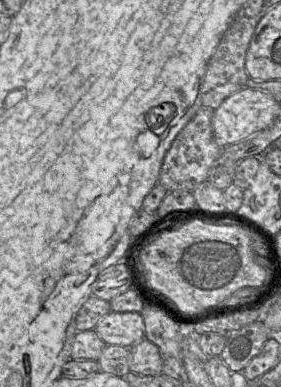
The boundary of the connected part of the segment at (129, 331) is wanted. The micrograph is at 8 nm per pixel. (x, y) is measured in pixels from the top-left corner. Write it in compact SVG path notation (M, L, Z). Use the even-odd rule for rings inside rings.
M110 311L94 329L106 345L130 348L145 338L145 326L140 312Z

